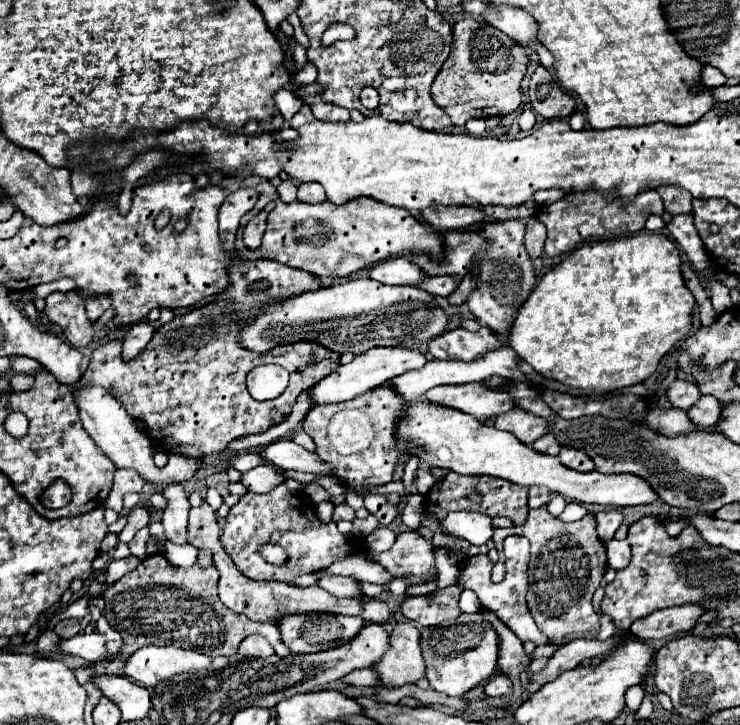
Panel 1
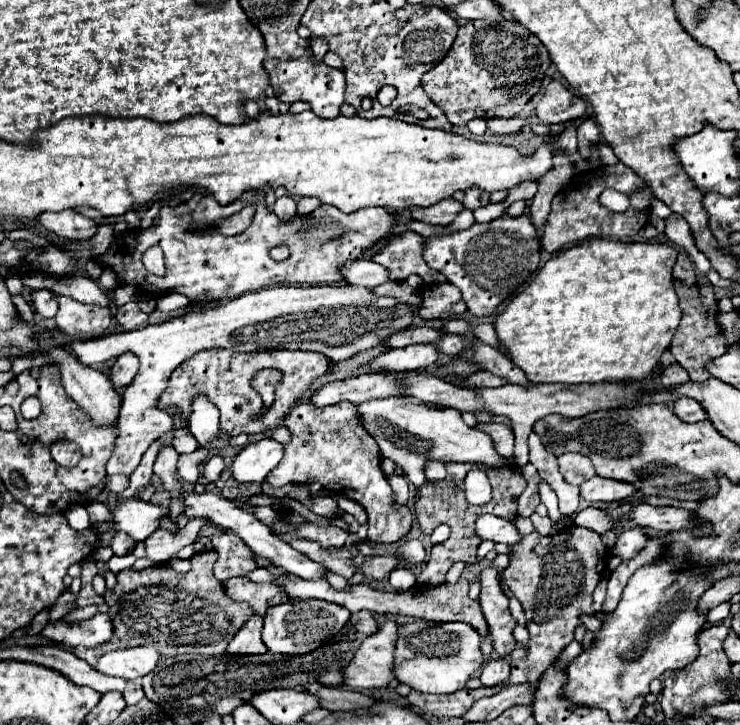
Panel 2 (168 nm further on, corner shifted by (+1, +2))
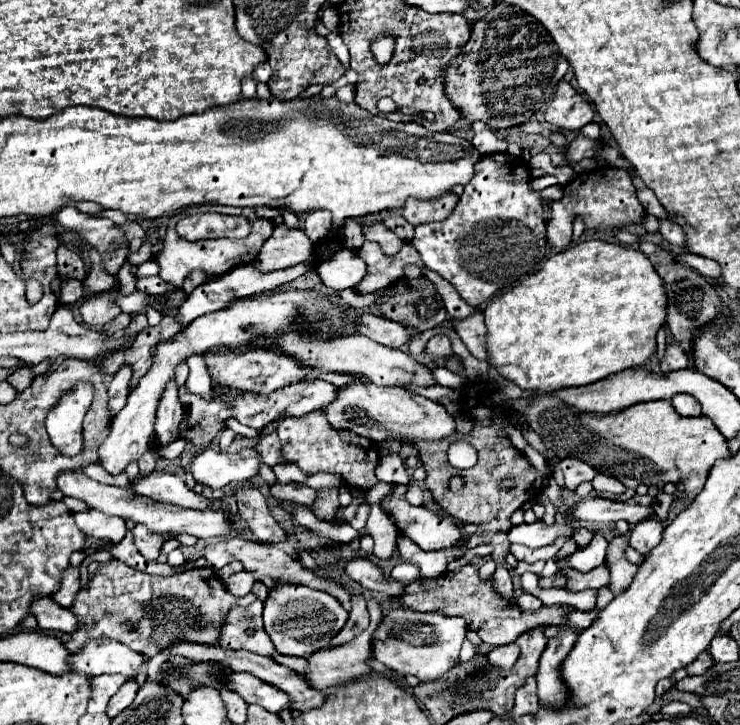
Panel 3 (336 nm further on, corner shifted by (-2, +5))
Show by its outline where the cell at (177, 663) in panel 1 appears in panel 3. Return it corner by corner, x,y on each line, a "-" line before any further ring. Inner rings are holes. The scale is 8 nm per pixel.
111,639
87,643
79,653
71,655
71,667
93,677
103,673
121,673
131,679
145,661
147,657
143,653
137,653

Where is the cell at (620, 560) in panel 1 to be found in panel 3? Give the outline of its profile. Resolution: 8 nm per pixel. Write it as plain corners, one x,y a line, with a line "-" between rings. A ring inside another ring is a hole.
655,517
655,519
647,519
637,523
631,531
629,531
629,545
641,553
647,555
653,547
659,545
661,541
661,533
663,533
663,523

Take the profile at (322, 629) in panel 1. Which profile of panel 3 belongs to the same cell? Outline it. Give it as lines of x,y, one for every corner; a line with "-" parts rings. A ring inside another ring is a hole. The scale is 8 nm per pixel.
281,583
275,589
271,589
263,609
265,631
271,637
275,649
281,655
293,655
293,657
309,657
313,651
327,647
329,641
345,625
347,615
349,613
343,609
343,605
329,593
289,583
287,585

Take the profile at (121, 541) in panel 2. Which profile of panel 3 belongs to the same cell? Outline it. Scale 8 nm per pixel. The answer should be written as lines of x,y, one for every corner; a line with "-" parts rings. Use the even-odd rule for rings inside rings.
135,525
133,527
133,541
135,541
135,547
137,551
145,557
145,559
157,559
159,557
159,549
163,545
163,537
147,531
145,527
141,525

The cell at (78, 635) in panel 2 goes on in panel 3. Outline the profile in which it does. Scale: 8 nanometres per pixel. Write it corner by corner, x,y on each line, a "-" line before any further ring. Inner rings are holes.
41,597
33,601
31,613
35,615
41,631
61,631
61,633
73,633
79,627
79,619
69,611
53,603
51,597

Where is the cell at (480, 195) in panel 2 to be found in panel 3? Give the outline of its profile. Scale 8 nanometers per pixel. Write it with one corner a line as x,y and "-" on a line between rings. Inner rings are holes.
509,153
485,155
475,167
475,177
465,185
455,211
445,221
415,227
415,237
411,243
419,251
423,263
431,271
447,279
457,289
457,293
473,307
483,307
499,291
513,287
525,275
533,273
547,255
543,199
529,187
529,181
531,173
525,159
513,157

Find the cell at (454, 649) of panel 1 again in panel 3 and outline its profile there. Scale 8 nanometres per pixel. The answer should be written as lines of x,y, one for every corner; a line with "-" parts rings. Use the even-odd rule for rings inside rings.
391,609
373,633
373,657
399,675
415,675
419,681
435,681
461,663
459,651
467,639
467,629
465,619
461,617

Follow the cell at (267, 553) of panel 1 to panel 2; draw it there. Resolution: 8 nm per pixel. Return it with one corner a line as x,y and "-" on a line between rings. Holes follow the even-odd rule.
184,490
184,492
180,494
180,498
182,498
184,514
186,514
188,518
208,518
208,520
212,520
214,524
220,524
220,526
232,530
234,534
238,534
238,536
244,540
244,544
246,544
256,556
268,558
268,560
274,562
276,566
284,568
284,570
290,572
290,574
298,574
300,578
308,578
308,580
324,578
324,572
326,572
324,566
320,566
318,562
312,562
308,556
296,552
292,546
288,546
286,542
282,542
278,536
274,536
274,534
270,532
268,526
264,526
254,514
250,514
248,510
244,510
242,506
238,506
236,502
230,502
230,500
226,500
226,498
222,498
222,496
214,494
214,492
202,492
202,494
198,494
198,492
194,492
194,490

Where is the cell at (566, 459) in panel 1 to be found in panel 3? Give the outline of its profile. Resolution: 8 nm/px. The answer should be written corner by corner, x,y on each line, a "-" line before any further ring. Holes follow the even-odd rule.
561,459
561,469
563,469
563,475
565,475
565,489
573,491
579,483
583,481
591,481
597,471
593,467
589,467
587,463
581,463
581,459

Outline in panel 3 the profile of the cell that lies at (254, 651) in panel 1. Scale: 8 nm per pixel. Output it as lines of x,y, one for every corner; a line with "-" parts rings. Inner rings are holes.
263,601
249,607
235,607
225,621
219,645
225,649
245,649
257,655
273,655
275,647
263,629

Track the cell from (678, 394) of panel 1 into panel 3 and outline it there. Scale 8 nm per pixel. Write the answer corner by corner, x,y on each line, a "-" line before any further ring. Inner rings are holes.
669,345
661,363
661,371
669,373
669,371
687,369
687,367
689,367
689,357
685,355
685,351
679,345

